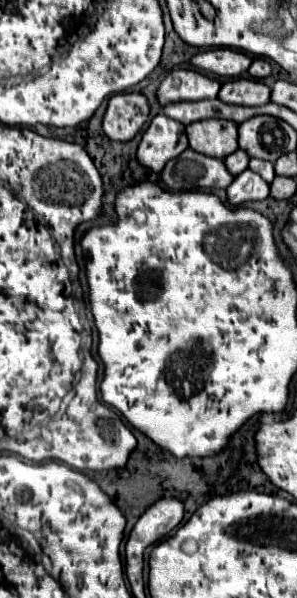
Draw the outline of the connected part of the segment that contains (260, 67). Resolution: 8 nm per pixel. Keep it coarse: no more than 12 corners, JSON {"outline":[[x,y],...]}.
{"outline":[[254,59],[250,77],[264,79],[272,67],[264,59]]}

